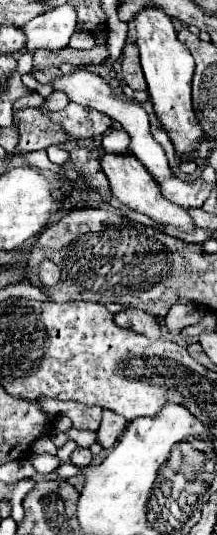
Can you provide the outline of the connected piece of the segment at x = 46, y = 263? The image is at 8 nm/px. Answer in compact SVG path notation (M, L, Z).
M43 259L39 263L39 279L45 287L53 287L59 281L59 267L55 267L49 259Z

